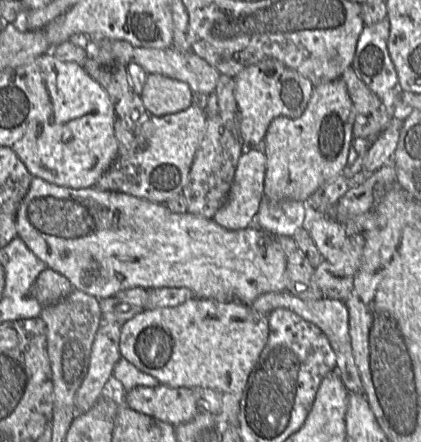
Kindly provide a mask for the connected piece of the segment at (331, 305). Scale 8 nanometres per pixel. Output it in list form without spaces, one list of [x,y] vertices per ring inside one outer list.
[[[278,291],[261,294],[252,302],[251,307],[263,314],[269,314],[278,308],[286,308],[319,327],[329,339],[336,354],[336,370],[338,370],[345,387],[349,392],[363,394],[364,388],[353,354],[349,331],[349,312],[345,302],[326,297],[318,300],[303,300],[288,291]]]

